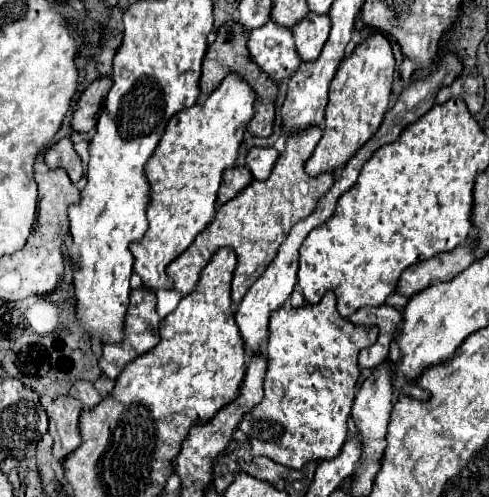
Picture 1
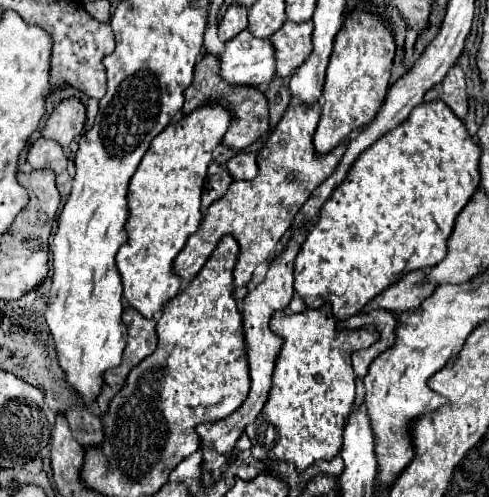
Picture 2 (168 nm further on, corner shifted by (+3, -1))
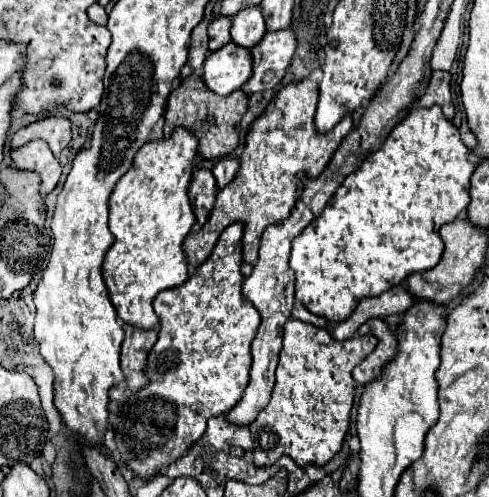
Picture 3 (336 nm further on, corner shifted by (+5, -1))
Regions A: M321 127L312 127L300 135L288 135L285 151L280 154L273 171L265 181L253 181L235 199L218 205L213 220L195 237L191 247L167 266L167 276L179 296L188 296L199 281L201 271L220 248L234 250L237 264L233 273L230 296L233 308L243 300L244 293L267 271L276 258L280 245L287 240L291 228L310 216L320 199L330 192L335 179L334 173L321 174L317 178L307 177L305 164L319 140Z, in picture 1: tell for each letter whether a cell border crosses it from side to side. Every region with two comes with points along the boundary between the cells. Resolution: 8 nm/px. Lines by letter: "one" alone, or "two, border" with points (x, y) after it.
A: one

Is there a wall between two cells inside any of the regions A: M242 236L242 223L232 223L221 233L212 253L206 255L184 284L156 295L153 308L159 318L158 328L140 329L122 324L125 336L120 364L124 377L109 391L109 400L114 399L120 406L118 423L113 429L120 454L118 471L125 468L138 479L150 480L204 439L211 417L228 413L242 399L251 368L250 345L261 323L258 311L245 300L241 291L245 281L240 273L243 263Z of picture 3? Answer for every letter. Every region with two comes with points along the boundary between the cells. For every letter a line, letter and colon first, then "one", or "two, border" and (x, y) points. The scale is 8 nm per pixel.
A: two, border (158, 328), (156, 340), (149, 350), (144, 364), (143, 373), (146, 383), (119, 404)

